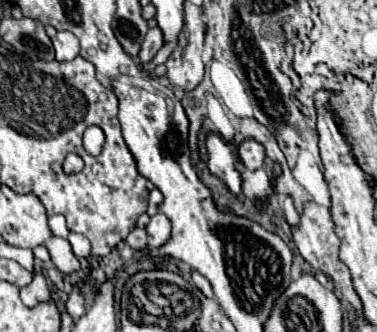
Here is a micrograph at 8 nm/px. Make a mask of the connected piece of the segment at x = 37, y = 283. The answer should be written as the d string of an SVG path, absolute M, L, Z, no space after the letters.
M41 271L33 273L33 281L27 287L21 287L21 301L25 307L37 307L39 303L55 303L59 311L67 311L63 301L57 301L51 295L49 283Z

